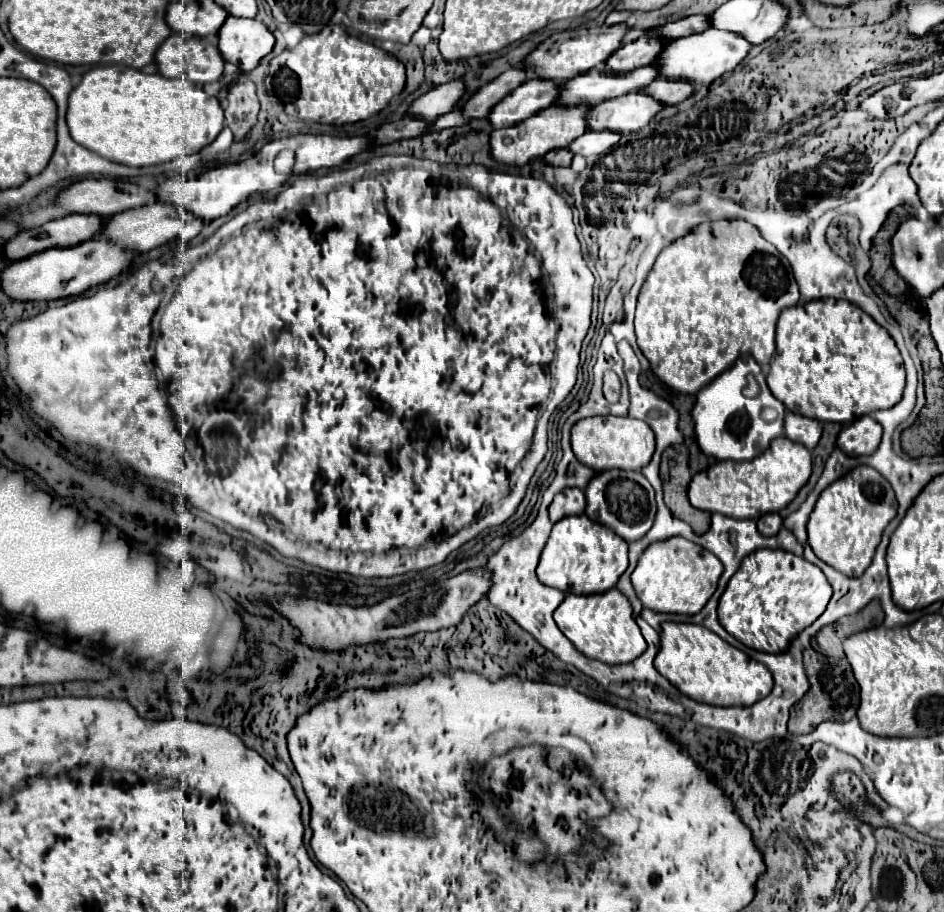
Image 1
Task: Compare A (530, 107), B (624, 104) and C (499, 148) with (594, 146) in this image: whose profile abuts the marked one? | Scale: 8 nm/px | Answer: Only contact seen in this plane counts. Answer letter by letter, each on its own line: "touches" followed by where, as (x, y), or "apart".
A: apart
B: touches (605, 130)
C: touches (576, 138)

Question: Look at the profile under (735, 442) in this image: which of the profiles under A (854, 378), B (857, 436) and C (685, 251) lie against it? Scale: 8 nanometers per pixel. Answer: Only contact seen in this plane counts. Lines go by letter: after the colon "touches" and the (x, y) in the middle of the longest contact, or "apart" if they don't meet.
A: touches (777, 398)
B: apart
C: touches (728, 368)

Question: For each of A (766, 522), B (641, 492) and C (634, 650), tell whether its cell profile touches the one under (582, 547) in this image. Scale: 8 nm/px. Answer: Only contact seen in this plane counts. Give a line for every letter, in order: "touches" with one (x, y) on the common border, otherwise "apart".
A: apart
B: touches (607, 528)
C: touches (591, 593)

